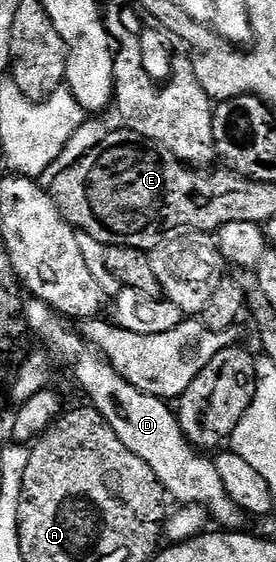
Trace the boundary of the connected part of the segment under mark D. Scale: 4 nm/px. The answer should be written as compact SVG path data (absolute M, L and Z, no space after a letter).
M31 297L25 303L25 318L29 333L43 338L58 354L63 354L68 361L74 362L74 374L80 385L86 389L90 397L89 405L104 416L104 420L120 436L120 444L128 448L128 452L136 452L152 472L156 472L156 480L165 488L167 495L174 498L182 506L202 506L211 519L219 522L219 527L230 532L243 529L244 511L234 503L232 496L220 481L220 472L216 472L214 458L199 451L184 436L178 415L172 409L169 401L148 396L140 392L124 376L117 374L105 358L92 349L89 342L82 337L77 329L70 327L71 323L48 304L39 298Z

